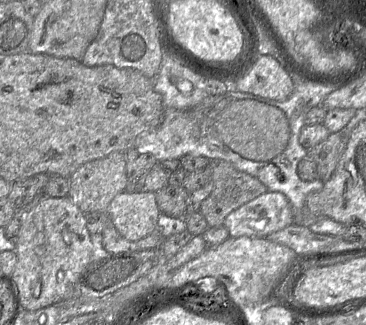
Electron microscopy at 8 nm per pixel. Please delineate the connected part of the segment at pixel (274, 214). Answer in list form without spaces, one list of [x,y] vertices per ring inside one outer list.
[[[268,191],[232,211],[224,226],[230,237],[266,238],[293,223],[293,211],[286,196]]]

